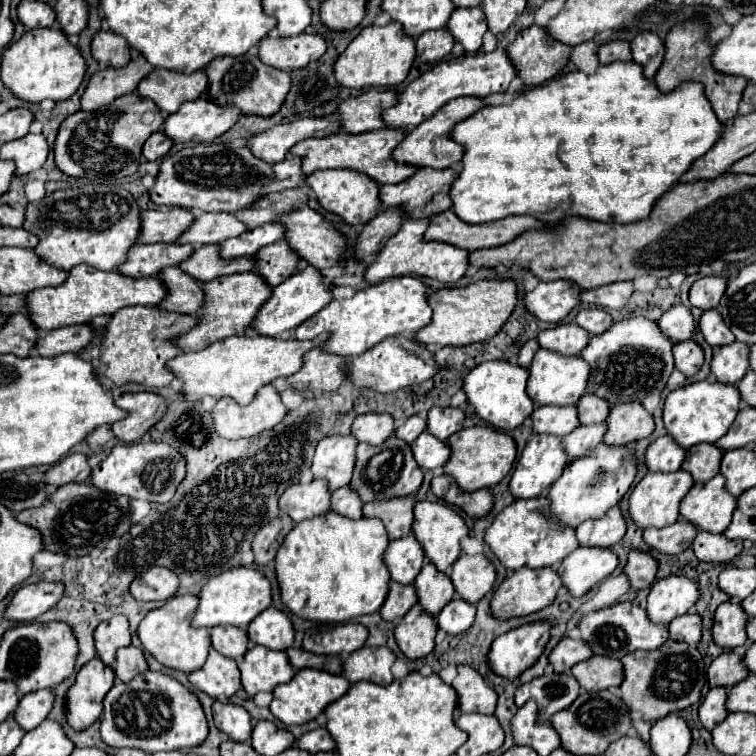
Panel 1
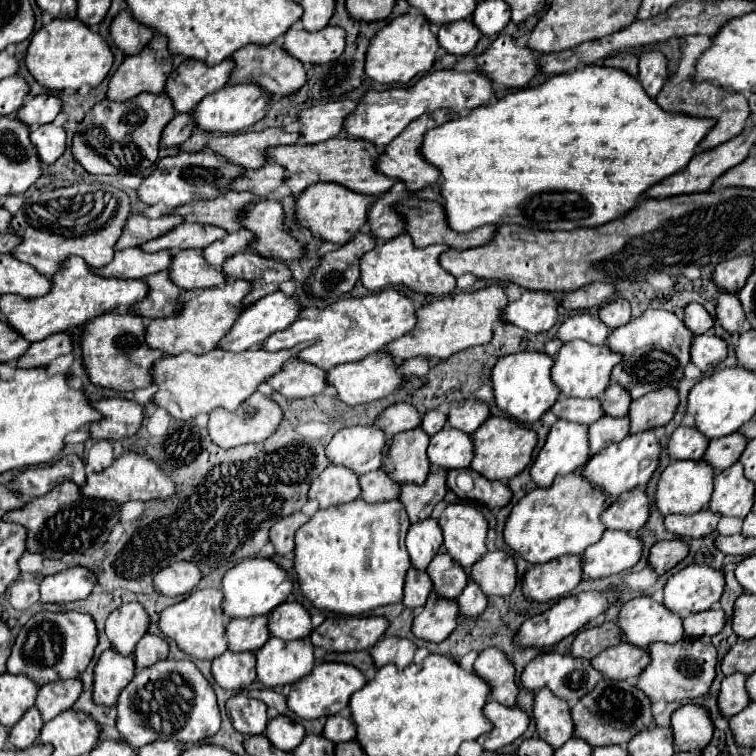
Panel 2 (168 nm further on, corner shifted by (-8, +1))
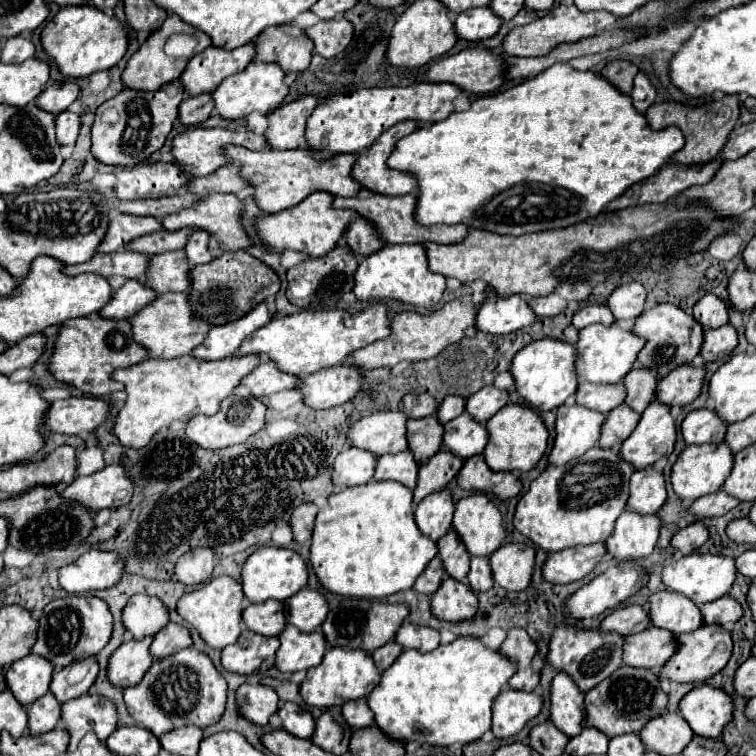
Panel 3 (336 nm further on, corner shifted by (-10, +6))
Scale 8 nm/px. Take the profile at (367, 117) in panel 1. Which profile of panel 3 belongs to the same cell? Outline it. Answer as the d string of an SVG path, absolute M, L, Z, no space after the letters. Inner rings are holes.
M305 96L285 106L279 106L275 112L267 114L267 122L269 122L269 128L265 132L267 146L277 150L301 148L305 144L305 136L303 136L305 122L319 102L321 100L313 96Z

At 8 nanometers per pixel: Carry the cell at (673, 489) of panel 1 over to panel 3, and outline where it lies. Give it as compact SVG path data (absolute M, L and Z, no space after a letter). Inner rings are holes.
M725 442L687 446L671 470L673 490L685 504L691 504L699 496L717 492L723 486L723 482L727 480L727 476L731 474L731 468L733 468L733 452Z

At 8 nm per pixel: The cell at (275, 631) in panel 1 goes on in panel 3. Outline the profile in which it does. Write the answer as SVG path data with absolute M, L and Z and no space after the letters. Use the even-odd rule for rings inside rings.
M303 588L299 594L293 594L287 600L289 614L287 620L297 626L301 632L317 630L329 614L329 604L319 590Z

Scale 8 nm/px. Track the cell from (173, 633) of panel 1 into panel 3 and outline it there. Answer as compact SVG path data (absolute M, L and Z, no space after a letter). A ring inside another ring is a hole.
M219 576L213 578L211 582L207 582L203 588L183 594L179 604L177 604L177 612L189 622L193 624L193 628L199 630L199 634L203 636L203 640L217 650L223 650L229 644L235 644L241 628L243 628L243 586L239 580L231 578L231 576Z

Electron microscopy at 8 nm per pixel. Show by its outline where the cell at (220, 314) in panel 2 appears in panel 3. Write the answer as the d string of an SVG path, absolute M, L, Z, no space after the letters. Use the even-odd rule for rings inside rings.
M187 292L161 294L151 304L147 304L147 308L139 310L135 316L129 318L135 342L147 350L149 358L179 358L189 354L195 346L199 346L205 340L211 326L193 318L187 296Z

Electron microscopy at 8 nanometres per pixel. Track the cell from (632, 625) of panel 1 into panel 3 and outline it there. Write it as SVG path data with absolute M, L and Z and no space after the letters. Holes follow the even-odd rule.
M663 590L651 596L649 614L653 626L667 628L675 636L703 626L703 614L699 612L699 606L695 606L695 602L681 592Z

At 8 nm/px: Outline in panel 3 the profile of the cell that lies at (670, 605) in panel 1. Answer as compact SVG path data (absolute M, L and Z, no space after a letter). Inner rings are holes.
M687 554L675 562L669 562L663 568L663 584L667 586L667 590L675 590L675 592L689 596L691 600L695 600L695 604L705 604L705 602L713 602L713 600L725 596L731 590L735 574L737 574L735 560L729 556Z

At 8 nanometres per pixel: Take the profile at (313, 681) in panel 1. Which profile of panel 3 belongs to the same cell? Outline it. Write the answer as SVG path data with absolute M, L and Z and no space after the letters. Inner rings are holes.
M331 648L323 662L311 670L307 670L307 676L301 684L301 696L309 706L319 708L331 708L331 706L343 706L349 700L357 700L367 696L381 680L381 672L377 670L371 654L361 650L347 650L347 648Z

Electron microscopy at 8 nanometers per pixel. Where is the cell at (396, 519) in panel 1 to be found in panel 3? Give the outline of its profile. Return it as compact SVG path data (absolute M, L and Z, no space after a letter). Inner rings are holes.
M441 450L435 456L431 456L425 464L419 466L419 482L415 488L413 502L419 504L427 494L447 486L457 476L461 466L463 466L463 460L459 460L459 456L455 456L453 452Z

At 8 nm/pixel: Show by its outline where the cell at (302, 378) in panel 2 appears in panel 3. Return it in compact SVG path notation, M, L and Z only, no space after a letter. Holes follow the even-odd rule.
M263 360L255 366L251 374L247 374L241 380L241 384L251 390L251 396L263 398L287 388L295 388L299 384L299 378L277 370L277 366L271 360Z

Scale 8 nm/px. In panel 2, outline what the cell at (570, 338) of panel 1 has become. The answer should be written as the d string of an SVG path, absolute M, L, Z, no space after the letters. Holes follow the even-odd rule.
M579 313L569 317L567 321L561 323L557 331L557 339L563 343L583 339L583 341L589 341L591 345L603 345L607 335L609 335L609 329L595 315L589 315L589 313Z

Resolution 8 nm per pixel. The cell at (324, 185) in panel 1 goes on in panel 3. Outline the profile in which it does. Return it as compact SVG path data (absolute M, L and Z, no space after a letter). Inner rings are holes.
M313 192L303 200L303 204L297 204L295 208L287 212L277 212L269 214L263 218L255 220L255 232L261 240L261 244L267 248L267 252L285 252L285 250L295 250L303 252L307 256L319 258L325 256L329 250L337 246L337 242L343 236L343 228L355 218L355 212L351 210L335 210L331 208L333 196L327 192Z

